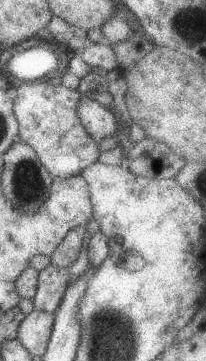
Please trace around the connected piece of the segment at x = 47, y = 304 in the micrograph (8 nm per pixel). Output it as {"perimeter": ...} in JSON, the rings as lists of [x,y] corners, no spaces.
{"perimeter":[[[47,265],[38,273],[36,293],[32,297],[33,307],[37,311],[53,314],[68,285],[69,269]]]}

